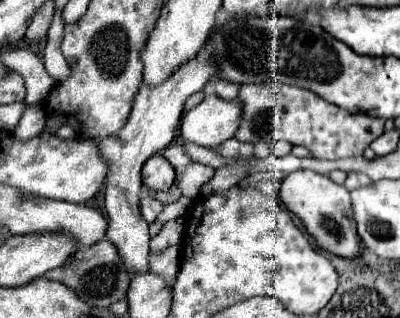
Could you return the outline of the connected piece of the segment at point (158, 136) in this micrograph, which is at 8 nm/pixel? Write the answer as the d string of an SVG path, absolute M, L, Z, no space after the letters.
M201 49L191 61L183 63L177 71L173 71L167 81L151 87L147 83L139 85L135 95L133 111L129 115L127 125L113 137L99 137L97 141L101 157L107 161L109 171L105 179L105 213L109 219L107 239L119 247L119 255L123 257L129 273L137 275L141 271L149 271L147 253L149 253L149 225L141 219L139 211L139 189L141 189L141 167L143 163L157 153L159 149L167 147L173 137L177 123L183 113L183 105L187 97L201 91L205 83L217 73L217 65L207 49Z

